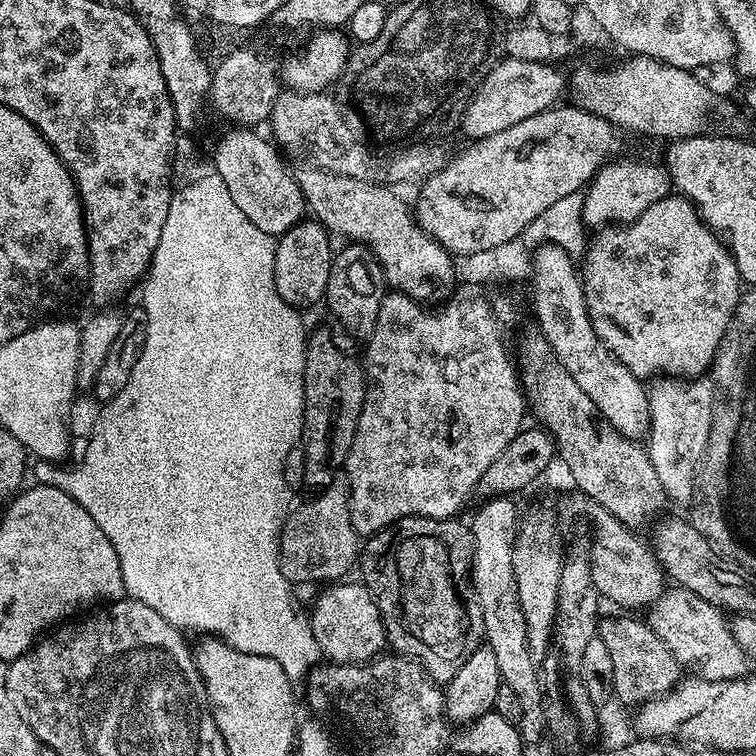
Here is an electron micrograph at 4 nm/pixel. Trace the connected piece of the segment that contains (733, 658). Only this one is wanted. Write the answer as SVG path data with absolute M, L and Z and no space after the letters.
M679 586L665 591L658 603L650 609L650 623L654 634L666 642L666 646L674 654L681 665L697 668L699 675L705 680L738 680L750 672L748 655L738 646L732 633L731 623L725 613L698 598L698 594L687 592Z

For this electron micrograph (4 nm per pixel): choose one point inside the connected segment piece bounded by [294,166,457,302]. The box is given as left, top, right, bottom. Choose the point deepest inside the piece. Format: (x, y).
(414, 263)

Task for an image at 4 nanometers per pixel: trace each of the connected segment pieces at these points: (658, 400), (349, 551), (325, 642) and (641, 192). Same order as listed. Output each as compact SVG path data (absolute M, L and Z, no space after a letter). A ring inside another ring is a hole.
M663 378L655 381L656 385L651 385L648 393L648 405L650 406L650 422L648 423L648 435L646 437L646 447L650 462L654 462L654 471L662 484L688 484L692 478L693 464L698 464L696 458L699 458L700 451L704 447L704 437L707 435L708 415L710 415L710 398L708 397L708 385L698 384L680 384L667 383ZM672 456L685 456L682 464L668 464Z
M337 475L336 479L327 488L317 491L313 500L300 504L291 509L284 528L280 531L280 569L289 584L299 586L301 584L319 585L319 580L324 582L336 582L348 571L353 571L358 560L358 537L354 526L350 522L350 490L348 489L347 475Z
M348 582L333 583L325 587L328 589L321 596L319 593L315 597L311 605L312 612L310 611L312 633L321 653L329 661L338 664L363 664L365 660L375 660L385 651L384 623L376 599L369 594L363 583L344 583Z
M619 160L605 164L583 193L584 223L589 229L627 226L637 220L650 206L654 206L654 202L669 195L668 173L659 163L656 165L647 164L644 160Z

